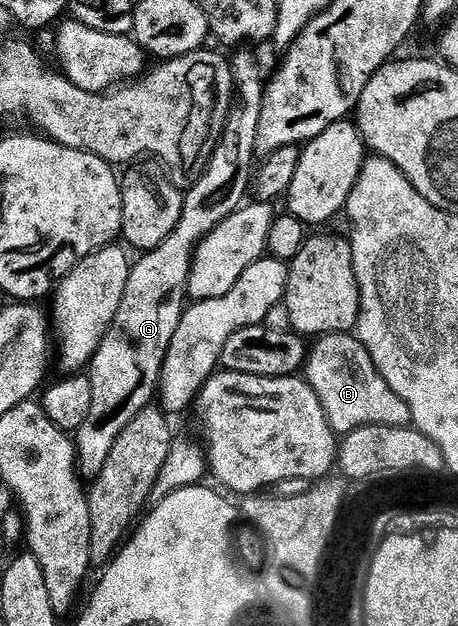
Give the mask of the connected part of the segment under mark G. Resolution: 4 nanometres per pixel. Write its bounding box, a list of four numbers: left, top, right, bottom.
[73,53,265,479]

